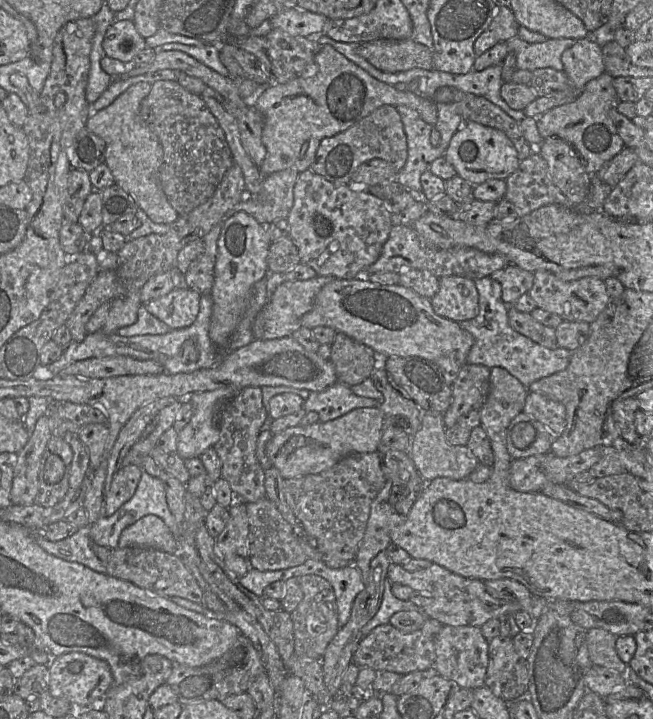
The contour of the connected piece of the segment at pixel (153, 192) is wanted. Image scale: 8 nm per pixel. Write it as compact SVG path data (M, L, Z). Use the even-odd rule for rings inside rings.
M140 82L130 86L111 105L97 112L92 112L86 128L100 137L105 143L105 164L111 170L115 183L131 195L138 207L156 224L172 224L180 216L170 204L164 193L159 171L163 163L163 147L157 135L148 127L141 117L141 103L149 95L151 84Z

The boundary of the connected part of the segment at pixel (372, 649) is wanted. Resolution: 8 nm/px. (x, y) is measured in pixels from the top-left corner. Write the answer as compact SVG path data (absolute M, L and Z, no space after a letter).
M390 623L374 628L367 636L361 638L353 654L352 661L362 668L371 668L375 671L384 670L399 675L411 672L424 672L431 669L435 661L434 638L423 635L418 630L405 633L393 627Z

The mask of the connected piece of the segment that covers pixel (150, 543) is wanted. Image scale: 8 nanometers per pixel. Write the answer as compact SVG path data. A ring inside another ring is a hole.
M146 515L125 528L118 548L145 547L177 555L177 543L170 528L155 515Z

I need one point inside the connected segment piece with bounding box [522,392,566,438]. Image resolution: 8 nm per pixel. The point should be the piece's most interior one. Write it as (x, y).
(552, 414)

